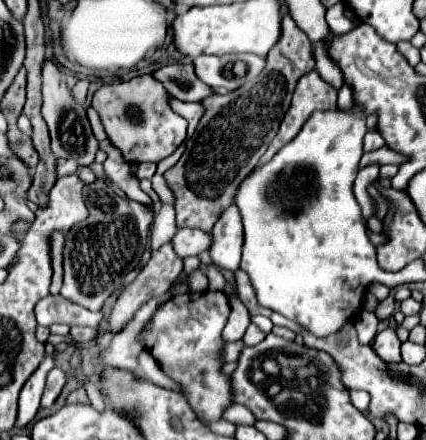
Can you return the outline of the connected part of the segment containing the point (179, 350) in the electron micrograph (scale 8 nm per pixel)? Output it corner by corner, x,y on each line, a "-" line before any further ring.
223,291
179,293
153,313
139,335
143,349
149,351
163,373
181,387
193,413
205,423
221,421
225,409
233,405
231,375
223,373
225,339
221,335
229,311
229,301

